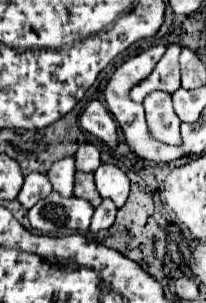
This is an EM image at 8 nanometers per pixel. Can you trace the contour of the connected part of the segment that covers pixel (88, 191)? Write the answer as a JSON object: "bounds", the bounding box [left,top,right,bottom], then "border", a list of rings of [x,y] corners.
{"bounds":[74,172,102,208],"border":[[[76,172],[76,184],[74,184],[74,196],[88,200],[94,208],[100,206],[102,198],[96,192],[94,186],[94,176],[92,174],[84,174],[84,172]]]}

